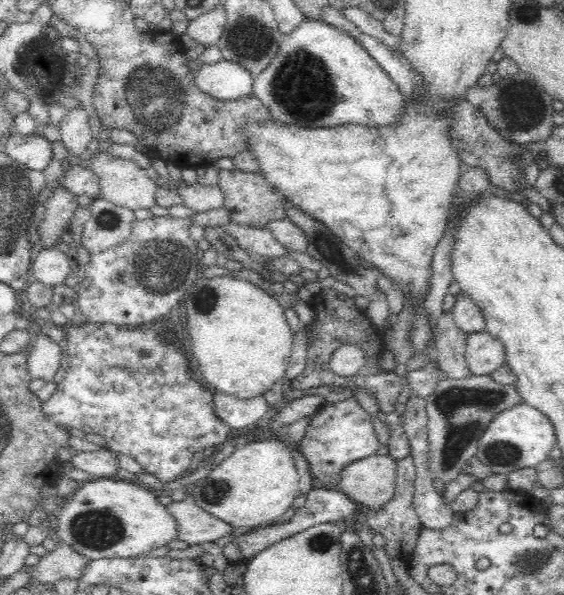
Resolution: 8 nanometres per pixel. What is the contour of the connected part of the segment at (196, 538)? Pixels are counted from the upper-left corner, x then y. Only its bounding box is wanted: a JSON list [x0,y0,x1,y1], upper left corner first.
[166,495,242,546]

